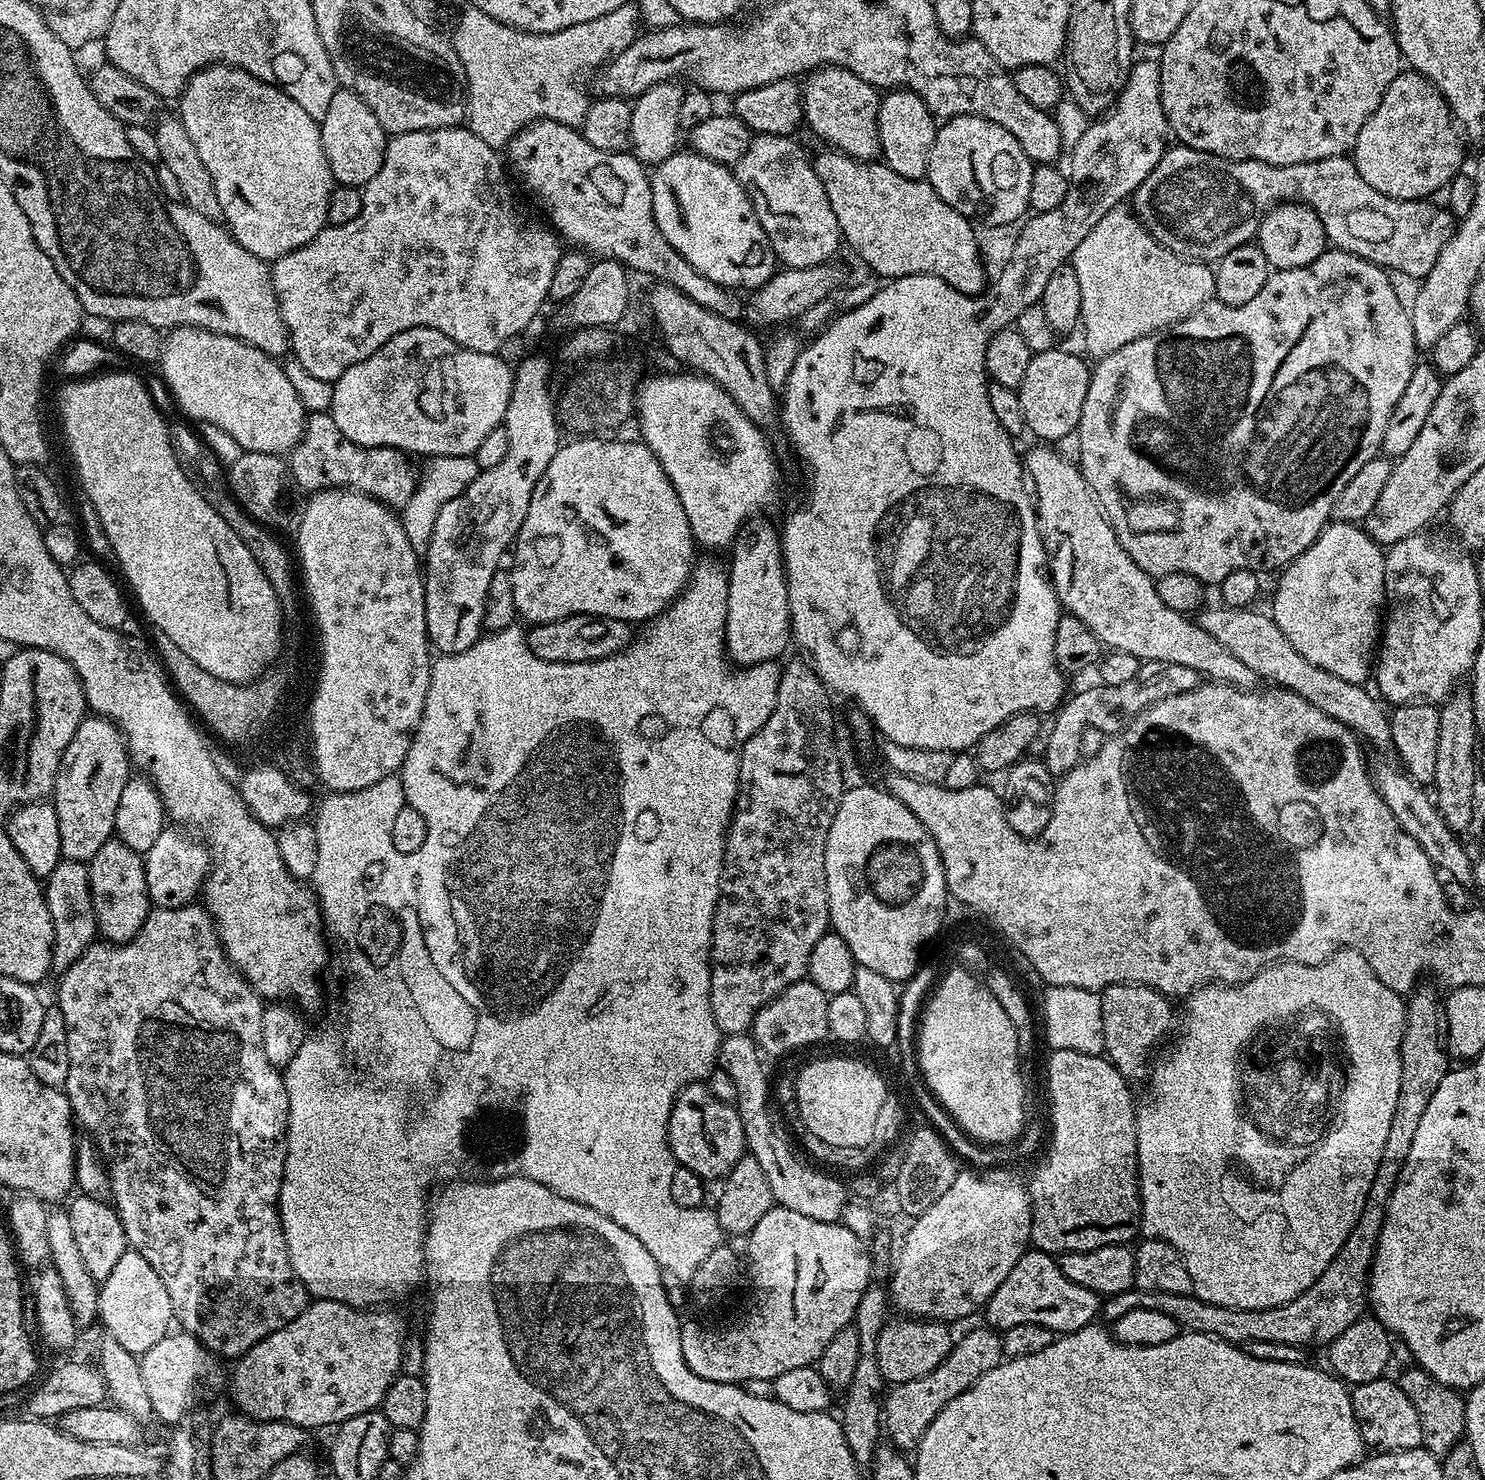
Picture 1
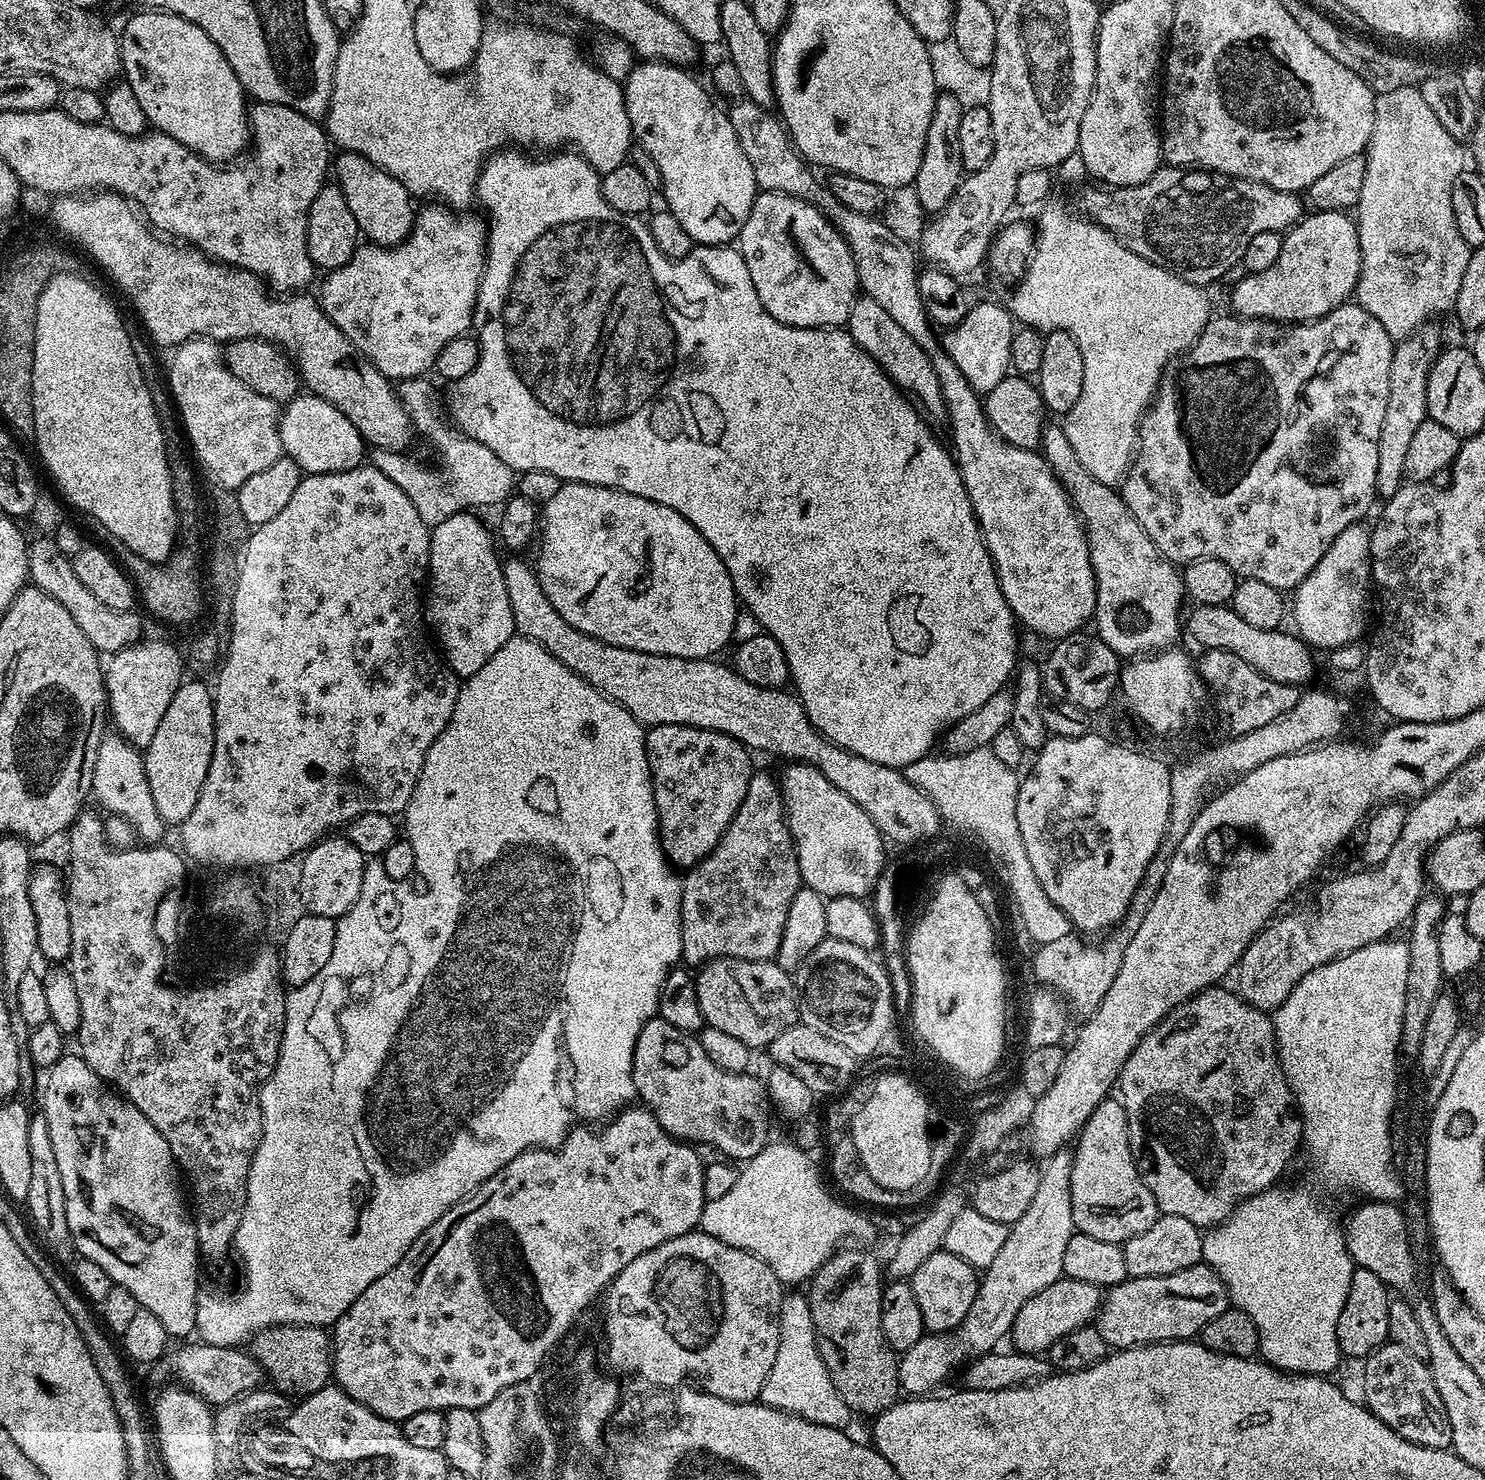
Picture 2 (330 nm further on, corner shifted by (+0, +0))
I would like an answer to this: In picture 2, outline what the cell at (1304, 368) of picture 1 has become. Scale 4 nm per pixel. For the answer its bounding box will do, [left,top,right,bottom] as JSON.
[1122,302,1394,590]

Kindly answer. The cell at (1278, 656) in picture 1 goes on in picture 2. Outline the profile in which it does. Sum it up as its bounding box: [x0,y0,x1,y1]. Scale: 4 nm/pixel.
[1040,427,1186,658]

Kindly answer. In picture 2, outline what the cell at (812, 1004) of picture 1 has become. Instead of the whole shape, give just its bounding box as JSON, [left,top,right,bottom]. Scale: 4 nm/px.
[695,956,800,1050]

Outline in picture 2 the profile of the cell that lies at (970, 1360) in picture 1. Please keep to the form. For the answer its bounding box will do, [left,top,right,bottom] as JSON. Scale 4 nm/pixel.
[1010,1278,1102,1356]

